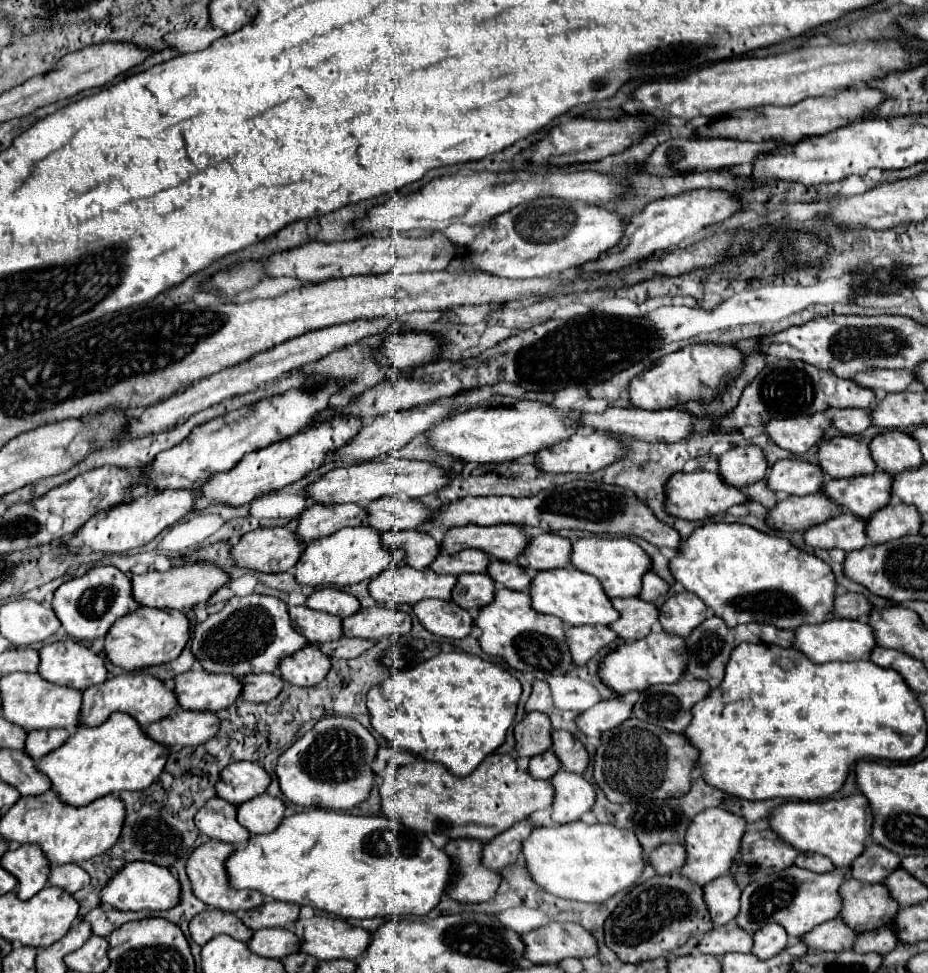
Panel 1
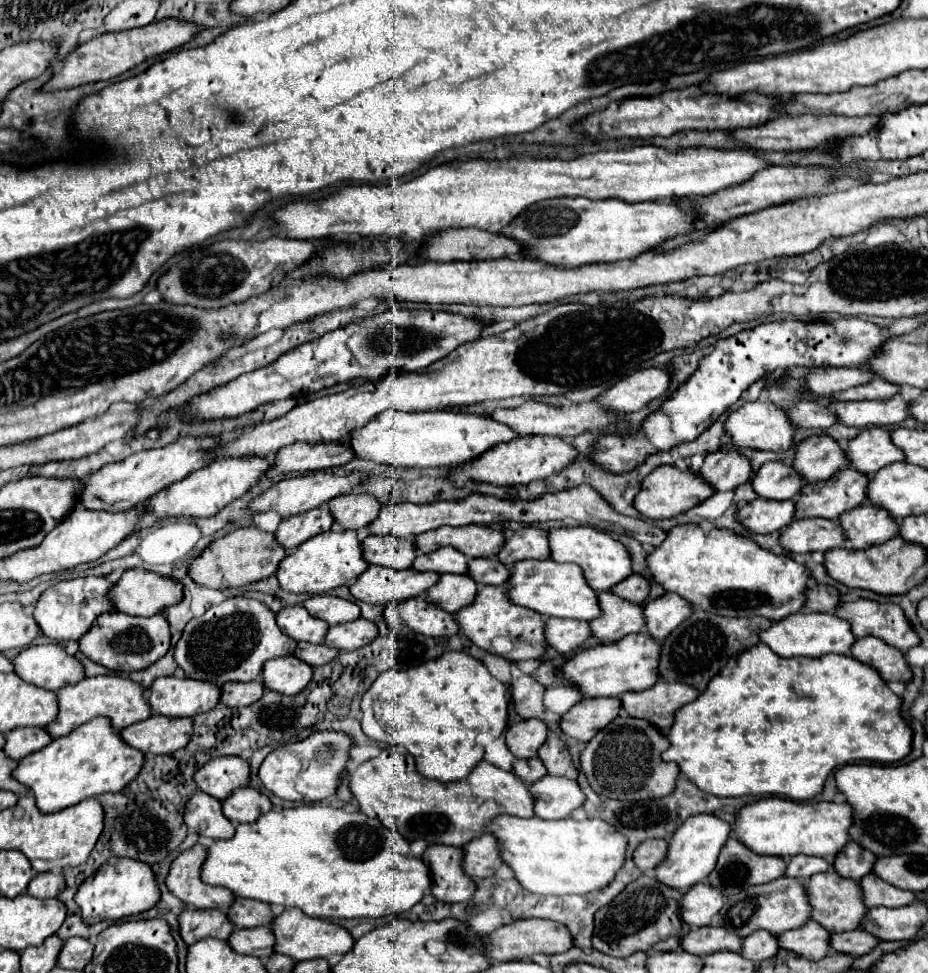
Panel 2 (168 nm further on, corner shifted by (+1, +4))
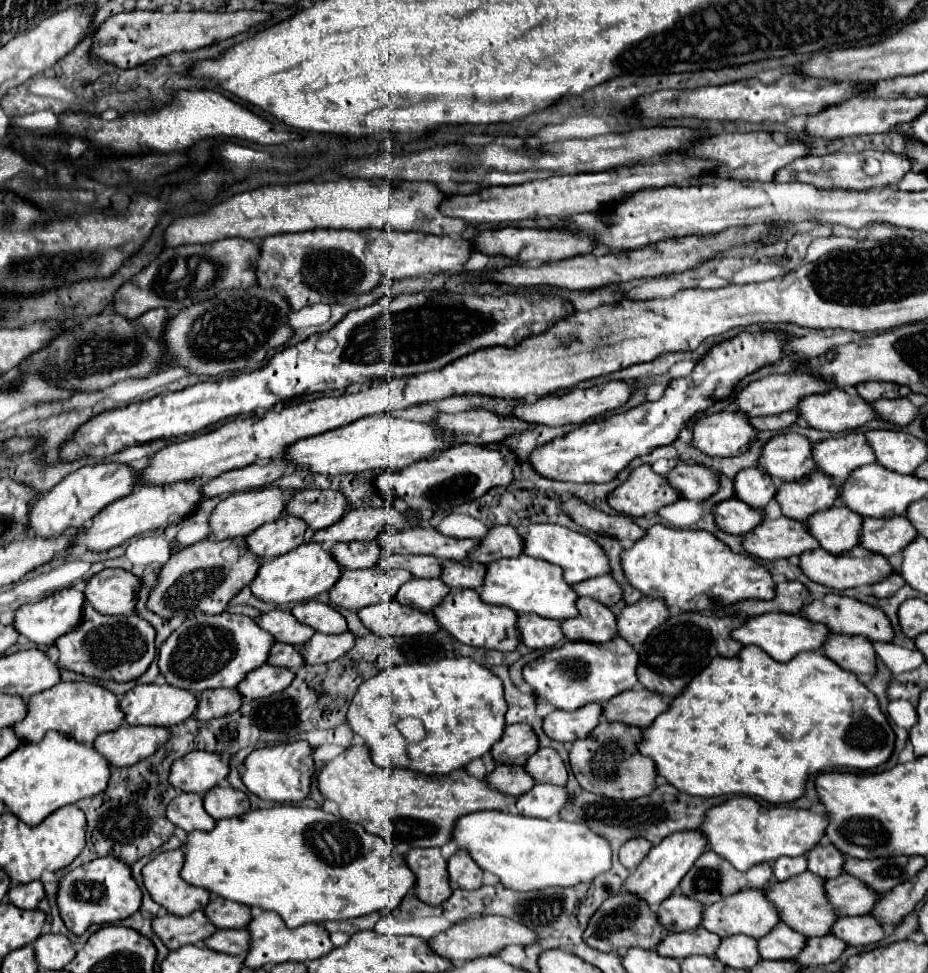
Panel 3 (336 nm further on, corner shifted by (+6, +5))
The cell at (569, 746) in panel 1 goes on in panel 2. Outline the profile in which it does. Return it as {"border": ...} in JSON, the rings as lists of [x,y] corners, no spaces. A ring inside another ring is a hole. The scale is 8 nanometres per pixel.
{"border":[[[558,737],[546,739],[546,743],[538,751],[538,757],[550,775],[566,777],[566,779],[578,777],[578,771],[572,765],[572,757],[568,753],[568,747],[562,739],[558,739]]]}

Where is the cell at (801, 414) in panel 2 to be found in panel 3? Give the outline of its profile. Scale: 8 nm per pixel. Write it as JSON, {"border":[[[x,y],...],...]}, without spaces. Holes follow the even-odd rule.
{"border":[[[781,412],[777,416],[763,416],[763,418],[751,418],[751,424],[757,428],[757,430],[775,430],[775,432],[781,432],[781,430],[787,430],[789,426],[797,424],[799,422],[799,416],[795,416],[795,412]]]}

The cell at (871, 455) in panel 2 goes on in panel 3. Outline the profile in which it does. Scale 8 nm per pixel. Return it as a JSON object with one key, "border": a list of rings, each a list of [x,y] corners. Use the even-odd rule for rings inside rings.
{"border":[[[851,432],[847,436],[829,438],[815,444],[813,458],[821,472],[827,472],[839,482],[847,480],[855,468],[877,462],[877,456],[863,432]]]}

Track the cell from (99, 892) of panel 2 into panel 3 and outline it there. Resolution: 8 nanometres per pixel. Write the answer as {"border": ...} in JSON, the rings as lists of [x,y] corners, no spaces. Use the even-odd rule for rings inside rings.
{"border":[[[105,856],[89,864],[83,864],[61,878],[57,892],[57,906],[61,910],[65,926],[73,934],[81,936],[91,924],[113,924],[117,920],[129,918],[141,908],[141,898],[143,894],[131,874],[131,868],[123,864],[123,860]]]}

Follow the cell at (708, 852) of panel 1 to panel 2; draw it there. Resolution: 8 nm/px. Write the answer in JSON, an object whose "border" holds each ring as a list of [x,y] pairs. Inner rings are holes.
{"border":[[[708,815],[690,817],[688,821],[684,821],[684,825],[680,825],[680,829],[676,829],[676,833],[670,839],[664,861],[656,865],[654,869],[656,881],[678,891],[688,891],[692,885],[704,881],[712,865],[716,865],[716,857],[724,847],[728,835],[730,835],[730,825],[726,821],[720,821],[718,817],[708,817]]]}

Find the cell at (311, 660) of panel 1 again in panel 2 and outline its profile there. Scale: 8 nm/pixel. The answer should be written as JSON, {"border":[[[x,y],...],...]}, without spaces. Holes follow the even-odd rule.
{"border":[[[280,657],[276,661],[268,661],[262,669],[262,685],[264,689],[282,693],[282,695],[296,695],[308,681],[312,679],[312,667],[296,661],[296,657]]]}

